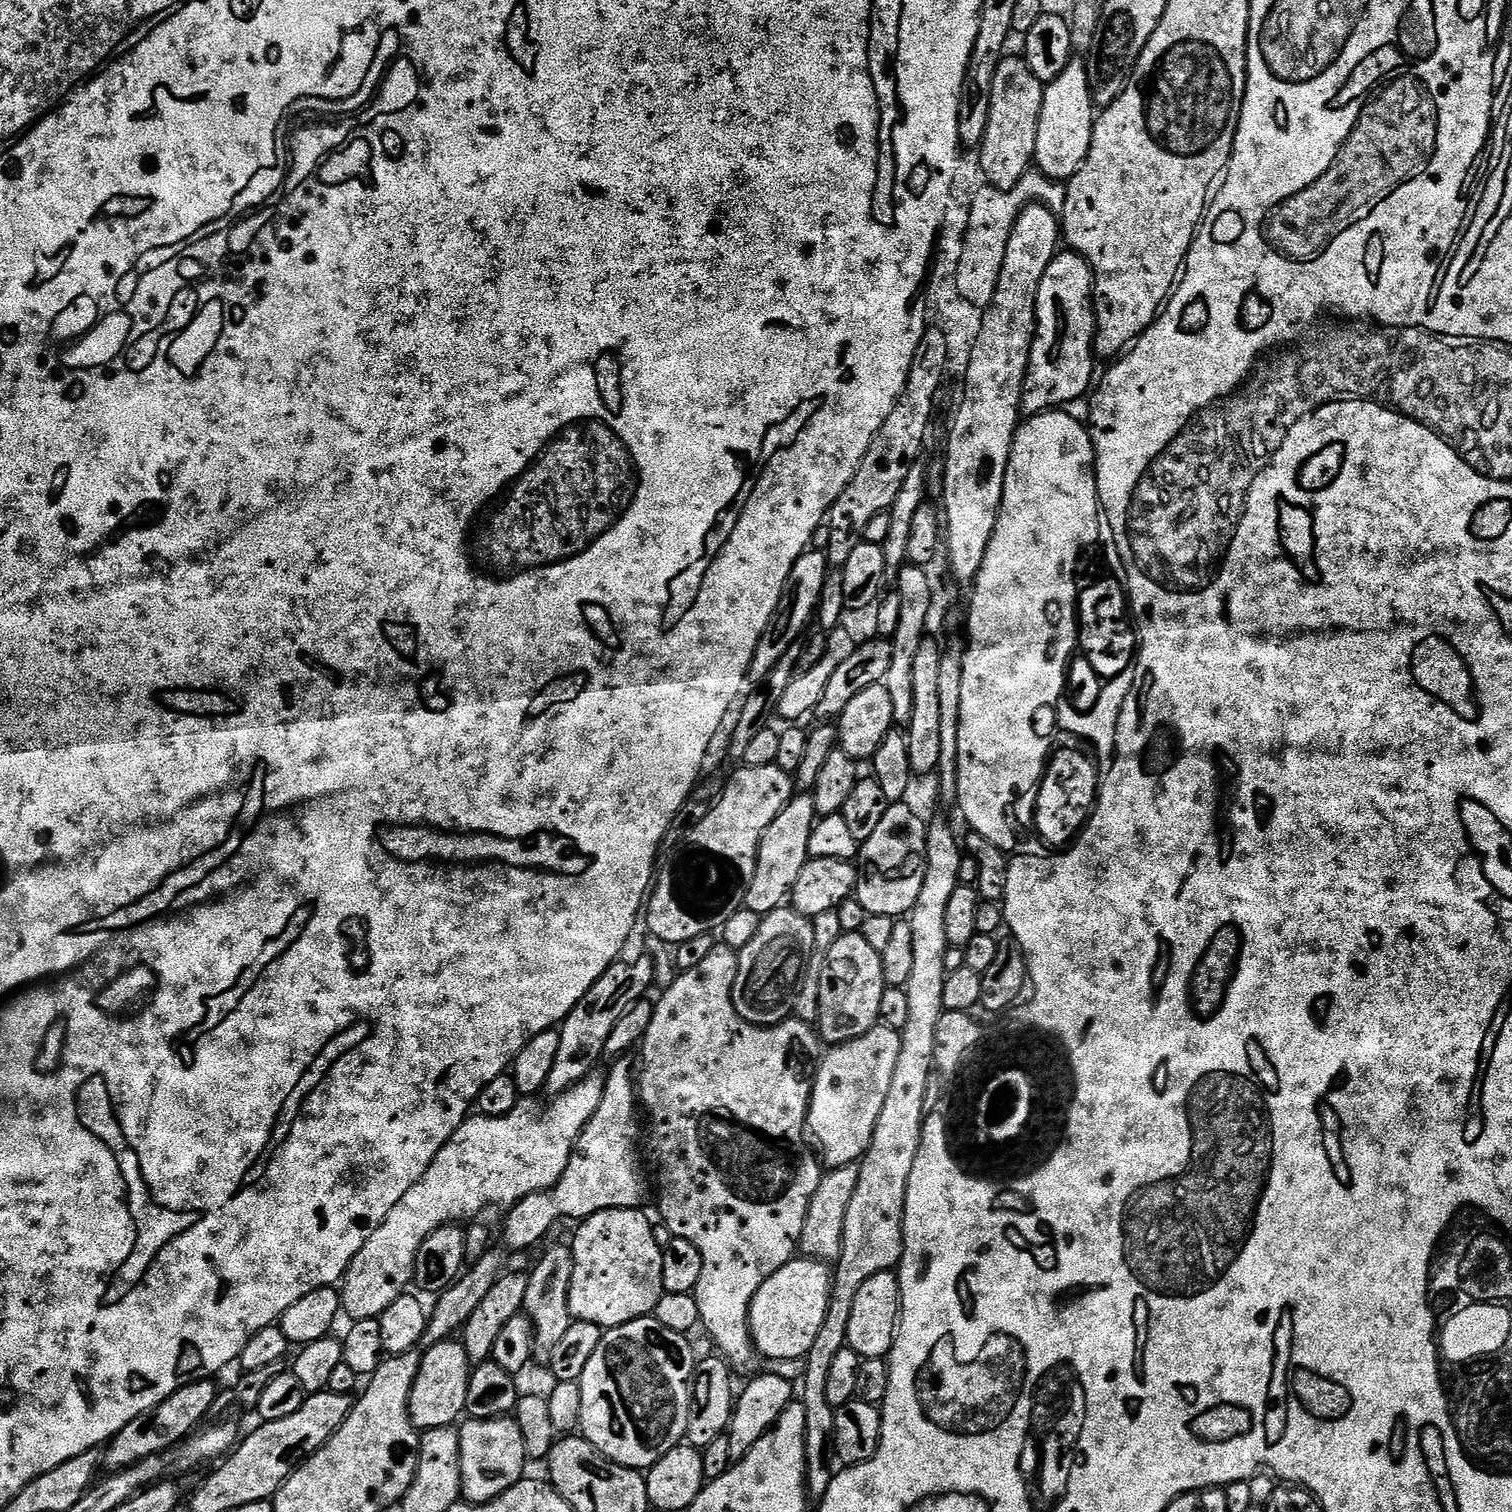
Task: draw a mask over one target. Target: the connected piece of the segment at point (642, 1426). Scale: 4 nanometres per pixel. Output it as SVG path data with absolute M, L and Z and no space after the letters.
M655 1315L640 1316L617 1328L609 1328L594 1350L594 1358L586 1362L579 1378L582 1390L582 1418L579 1431L608 1460L623 1468L647 1470L655 1466L670 1450L685 1443L692 1405L692 1382L698 1355L683 1332L666 1330Z

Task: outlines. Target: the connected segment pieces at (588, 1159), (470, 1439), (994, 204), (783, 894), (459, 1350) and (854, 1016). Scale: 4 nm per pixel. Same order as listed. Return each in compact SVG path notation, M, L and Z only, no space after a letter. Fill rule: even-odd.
M631 1055L617 1057L612 1070L606 1074L602 1102L582 1130L572 1151L570 1162L562 1178L547 1192L535 1192L522 1198L507 1209L508 1218L504 1222L504 1240L516 1252L532 1248L560 1219L583 1222L588 1217L607 1208L640 1208L644 1200L644 1188L640 1185L640 1172L636 1169L636 1108L638 1112L638 1088L634 1083L635 1059Z
M468 1418L459 1425L458 1431L462 1462L460 1491L467 1503L489 1504L494 1498L513 1488L525 1475L524 1464L526 1465L528 1455L526 1446L522 1442L522 1430L518 1430L515 1419L473 1420Z
M1039 170L1028 171L1010 191L1002 191L989 184L982 186L973 193L962 262L958 262L956 271L956 289L966 302L984 310L991 303L992 284L1000 277L1006 246L1023 205L1029 202L1041 203L1054 213L1063 213L1067 187L1059 181L1050 180Z
M796 794L793 795L791 802L781 810L778 818L770 822L766 834L762 834L754 878L748 884L744 895L744 907L763 918L789 903L794 882L798 882L798 873L810 859L808 855L810 834L817 819L812 795Z
M449 1338L427 1349L420 1357L418 1378L414 1378L408 1403L413 1426L417 1430L427 1430L455 1425L466 1412L469 1375L468 1351L459 1339Z
M845 932L830 946L822 958L820 989L817 990L816 1012L820 1015L818 1035L825 1045L845 1044L854 1038L862 1038L877 1027L882 1006L882 994L886 987L882 974L880 952L866 942L860 932Z

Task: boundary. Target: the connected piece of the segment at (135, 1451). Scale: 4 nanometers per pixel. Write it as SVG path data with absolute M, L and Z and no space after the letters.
M211 1379L195 1380L193 1384L182 1386L152 1411L134 1418L134 1422L127 1424L107 1445L108 1453L103 1453L103 1463L107 1467L109 1464L109 1469L123 1470L151 1456L161 1456L167 1448L174 1448L181 1440L187 1440L205 1423L203 1420L208 1411L216 1408L218 1389L212 1383Z

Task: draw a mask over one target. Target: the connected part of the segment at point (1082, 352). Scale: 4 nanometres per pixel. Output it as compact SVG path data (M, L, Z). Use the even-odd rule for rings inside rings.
M1061 251L1046 266L1042 282L1038 286L1036 303L1036 337L1032 343L1032 353L1028 363L1028 377L1024 379L1024 393L1020 399L1020 411L1025 417L1041 416L1044 412L1072 406L1079 396L1084 396L1093 387L1092 360L1094 361L1094 341L1096 339L1096 309L1094 307L1094 277L1092 268L1079 252Z

